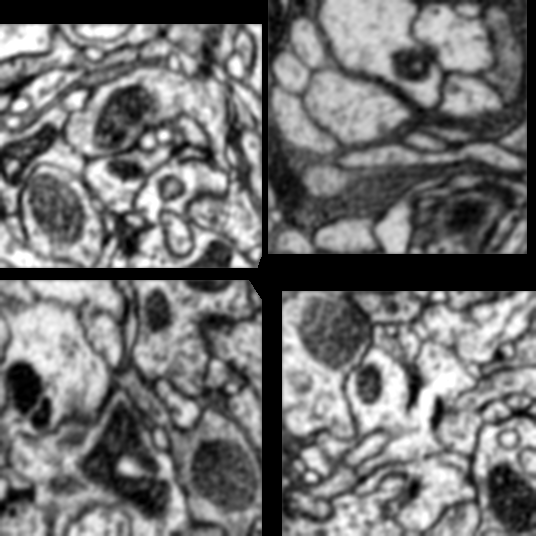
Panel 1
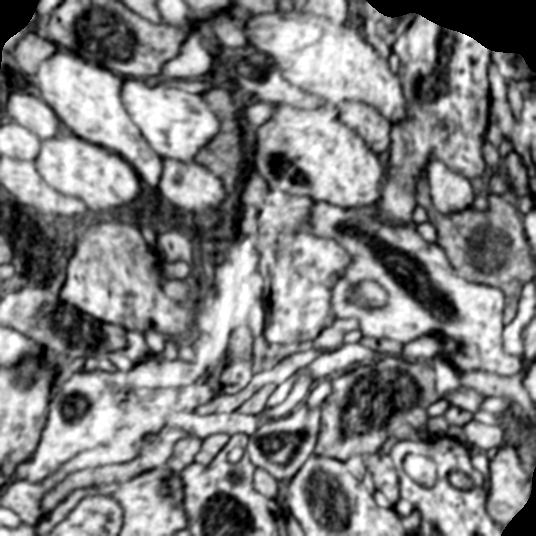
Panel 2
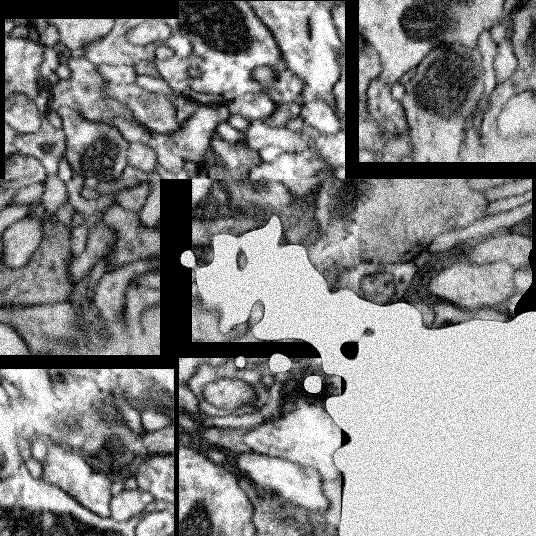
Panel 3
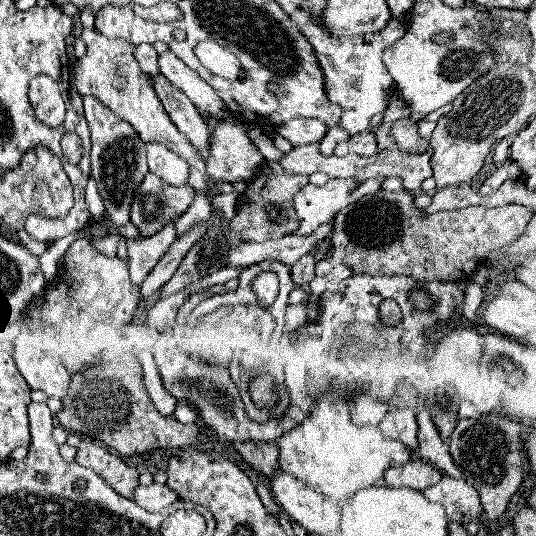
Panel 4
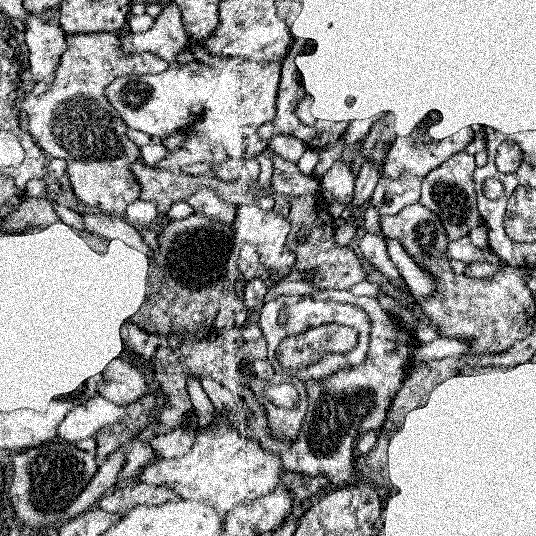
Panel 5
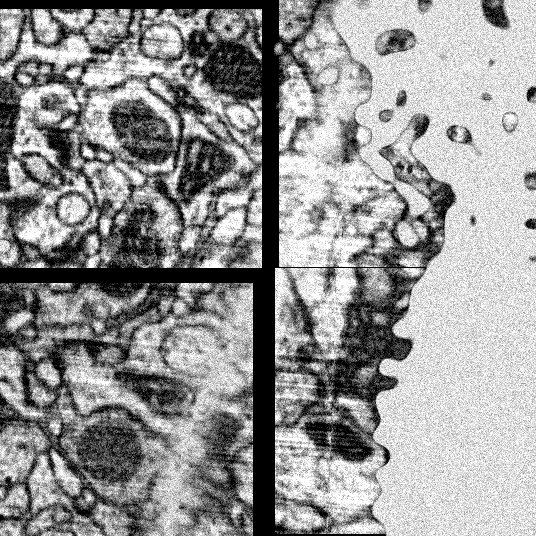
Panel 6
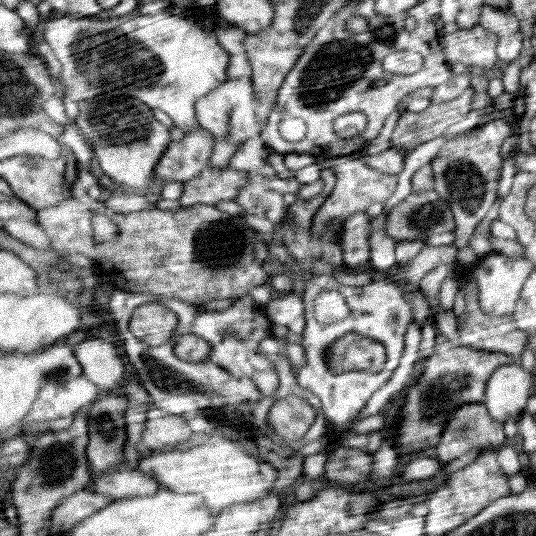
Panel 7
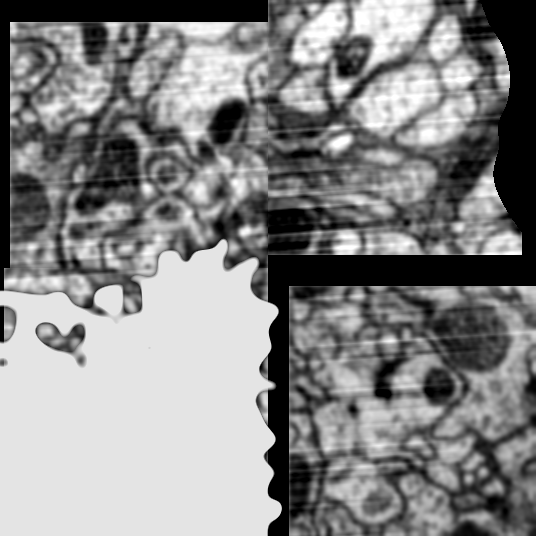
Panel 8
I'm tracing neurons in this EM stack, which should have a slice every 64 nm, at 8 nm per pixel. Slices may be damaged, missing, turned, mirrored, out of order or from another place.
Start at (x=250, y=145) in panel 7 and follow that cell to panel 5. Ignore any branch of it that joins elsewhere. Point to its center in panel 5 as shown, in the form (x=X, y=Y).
(x=231, y=171)

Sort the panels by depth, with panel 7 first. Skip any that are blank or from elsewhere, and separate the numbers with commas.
7, 3, 4, 5, 8, 1, 6, 2

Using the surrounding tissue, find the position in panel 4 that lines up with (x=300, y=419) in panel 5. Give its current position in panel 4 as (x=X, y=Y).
(x=242, y=386)

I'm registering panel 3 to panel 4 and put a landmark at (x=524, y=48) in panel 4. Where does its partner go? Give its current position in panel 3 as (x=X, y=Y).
(x=473, y=16)

